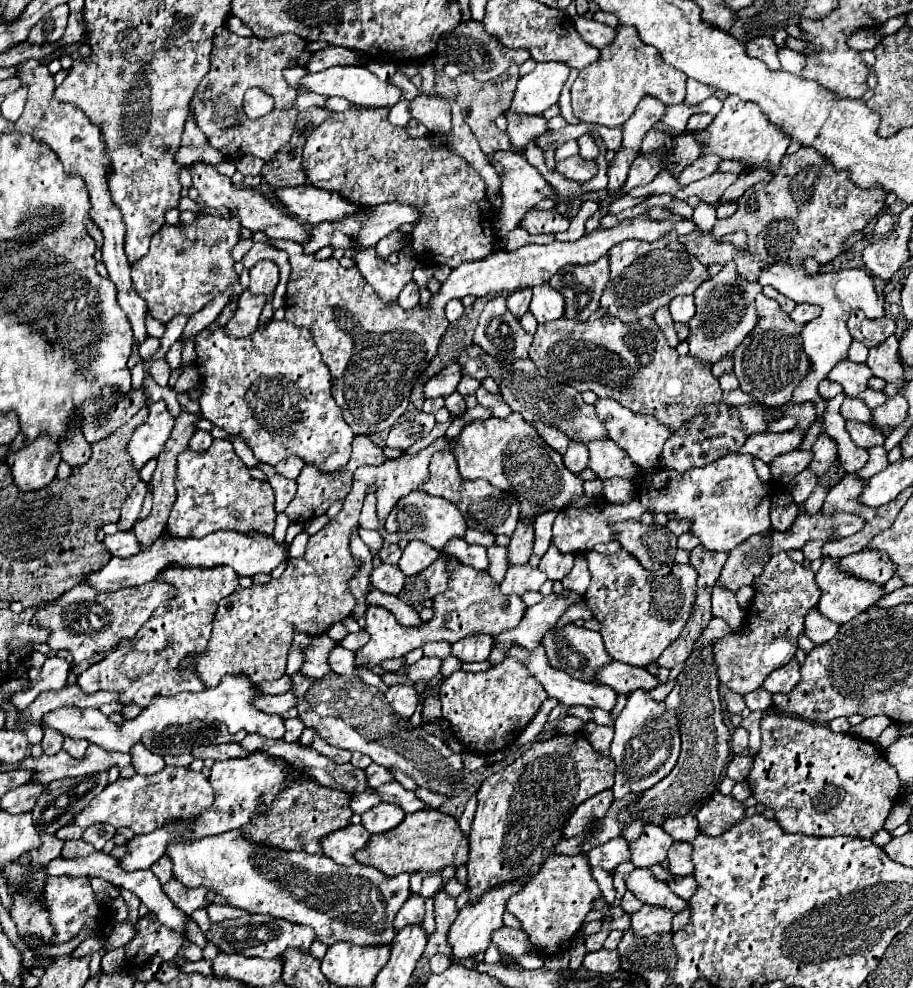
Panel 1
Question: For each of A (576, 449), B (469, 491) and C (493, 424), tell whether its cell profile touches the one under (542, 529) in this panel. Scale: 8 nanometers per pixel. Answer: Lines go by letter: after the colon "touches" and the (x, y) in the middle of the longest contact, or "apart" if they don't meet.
A: apart
B: apart
C: touches (547, 510)

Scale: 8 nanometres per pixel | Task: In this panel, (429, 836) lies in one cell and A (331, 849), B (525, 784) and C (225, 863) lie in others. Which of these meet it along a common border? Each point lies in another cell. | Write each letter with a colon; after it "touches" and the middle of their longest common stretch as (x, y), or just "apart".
A: touches (361, 848)
B: touches (468, 850)
C: touches (382, 872)

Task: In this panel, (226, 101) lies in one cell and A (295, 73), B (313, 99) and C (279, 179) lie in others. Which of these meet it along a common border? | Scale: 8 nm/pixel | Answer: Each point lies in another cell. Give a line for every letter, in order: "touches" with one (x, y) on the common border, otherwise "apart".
A: touches (286, 80)
B: touches (294, 101)
C: touches (274, 156)

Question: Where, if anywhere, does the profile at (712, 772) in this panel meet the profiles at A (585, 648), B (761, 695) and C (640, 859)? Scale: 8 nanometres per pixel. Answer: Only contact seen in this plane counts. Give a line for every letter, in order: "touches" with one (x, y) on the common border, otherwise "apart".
A: apart
B: apart
C: touches (657, 825)

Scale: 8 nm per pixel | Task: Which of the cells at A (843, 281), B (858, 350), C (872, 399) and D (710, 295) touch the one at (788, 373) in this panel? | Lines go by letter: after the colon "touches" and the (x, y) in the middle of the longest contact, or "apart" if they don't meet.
A: touches (807, 370)
B: apart
C: apart
D: touches (754, 325)

